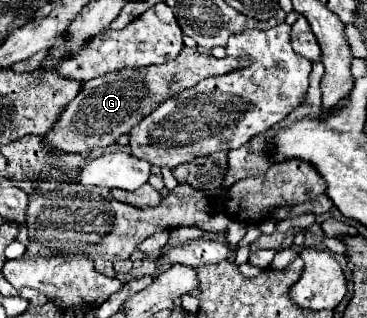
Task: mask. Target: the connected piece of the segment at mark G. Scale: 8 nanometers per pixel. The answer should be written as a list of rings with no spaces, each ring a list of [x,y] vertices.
[[[184,47],[176,59],[166,61],[162,65],[140,67],[140,69],[128,67],[122,71],[96,77],[92,81],[86,81],[84,89],[76,95],[76,99],[68,103],[56,127],[44,135],[44,143],[60,151],[70,151],[70,153],[104,149],[116,143],[120,135],[130,133],[130,129],[138,125],[146,115],[156,111],[162,101],[178,95],[184,89],[194,87],[198,81],[206,77],[226,75],[236,69],[244,69],[248,65],[252,65],[250,57],[216,59],[212,55],[204,55],[204,53],[198,53],[196,49]]]

